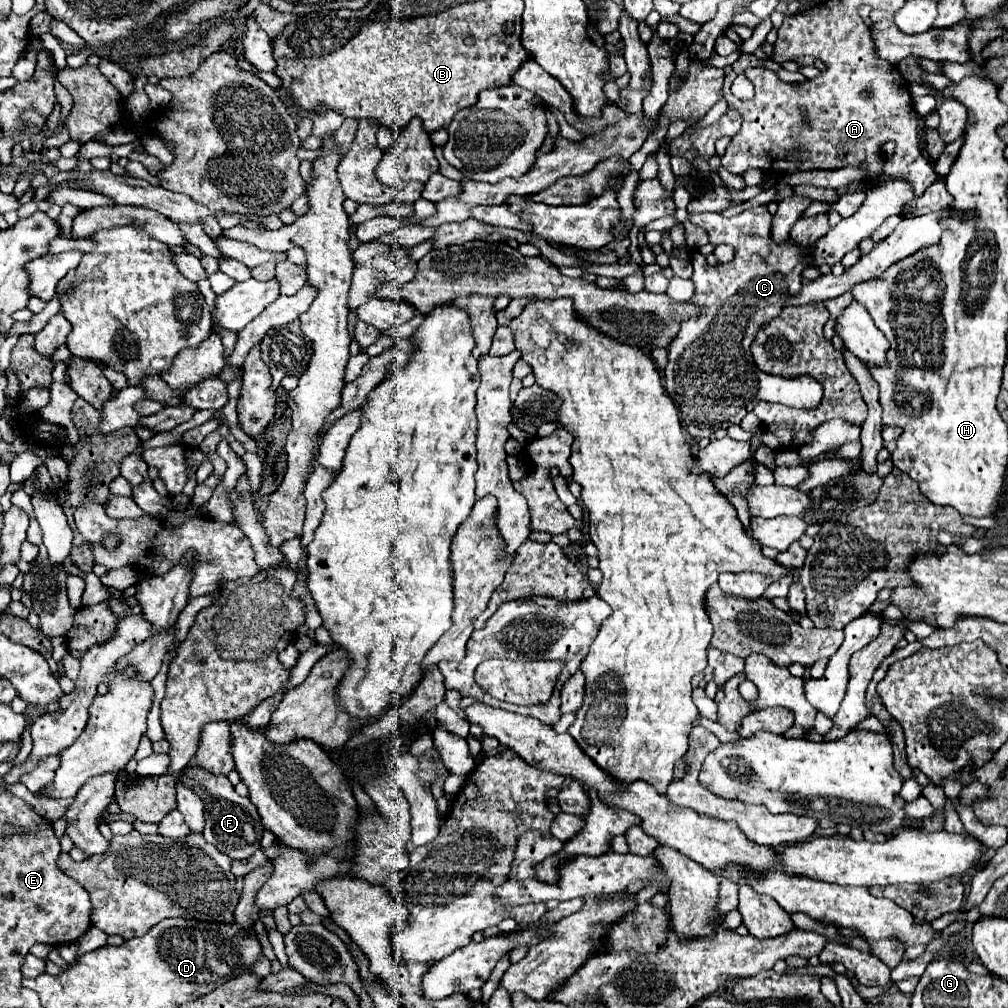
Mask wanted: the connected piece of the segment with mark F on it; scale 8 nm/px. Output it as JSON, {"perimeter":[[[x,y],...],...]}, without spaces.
{"perimeter":[[[192,760],[188,764],[186,770],[186,778],[184,782],[202,798],[204,802],[204,818],[206,818],[206,826],[204,826],[204,838],[206,842],[214,844],[220,852],[228,854],[232,860],[244,860],[248,856],[252,856],[258,848],[260,848],[260,840],[264,834],[264,826],[262,826],[262,818],[256,812],[256,806],[248,800],[242,798],[234,792],[234,786],[230,784],[230,780],[226,776],[214,776],[210,772],[204,772],[196,760]]]}

